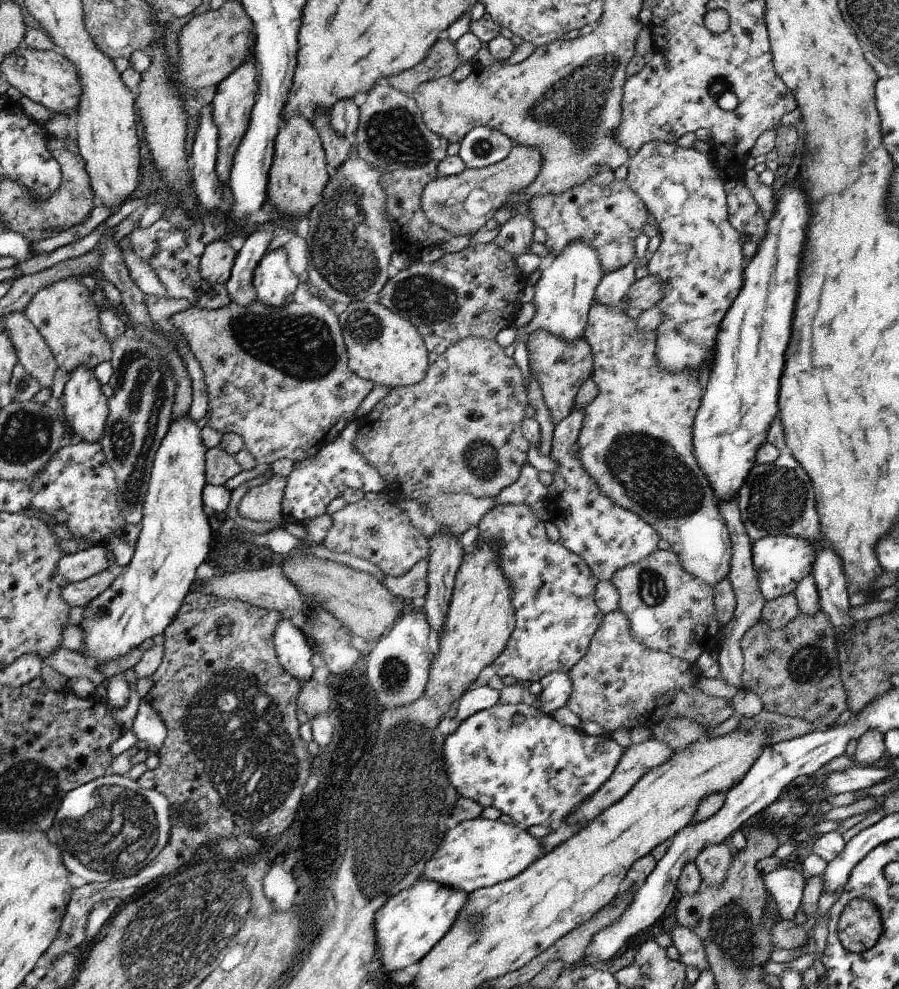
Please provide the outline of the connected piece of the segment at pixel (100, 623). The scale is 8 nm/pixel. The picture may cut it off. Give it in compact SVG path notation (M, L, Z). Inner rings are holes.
M186 414L171 422L167 437L162 441L155 455L149 488L143 505L142 529L135 546L131 562L121 568L112 585L96 596L85 608L79 628L83 631L81 652L90 665L104 665L127 656L136 651L139 646L162 635L177 618L181 606L189 593L196 578L196 568L210 554L212 528L204 514L202 490L205 490L207 480L207 448L204 445L201 429L196 419Z

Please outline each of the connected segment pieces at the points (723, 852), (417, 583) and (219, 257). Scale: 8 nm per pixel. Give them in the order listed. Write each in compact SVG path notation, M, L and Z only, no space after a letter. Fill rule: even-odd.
M729 841L707 845L693 861L708 887L718 887L727 878L735 850Z
M420 560L407 574L400 577L388 577L382 581L385 588L398 598L410 604L414 598L422 598L427 594L427 573L429 561Z
M220 239L206 244L200 260L200 275L205 282L225 286L230 279L236 256L229 242Z

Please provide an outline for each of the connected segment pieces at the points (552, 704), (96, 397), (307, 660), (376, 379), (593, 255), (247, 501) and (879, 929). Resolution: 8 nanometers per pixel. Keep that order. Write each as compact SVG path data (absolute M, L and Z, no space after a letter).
M550 672L539 682L542 684L542 693L537 697L543 706L538 710L546 715L552 715L555 710L564 707L568 702L573 692L571 677L569 672Z
M80 365L70 373L63 389L64 415L70 430L92 443L100 442L110 417L110 403L93 371Z
M281 619L274 635L275 651L278 652L280 664L293 678L308 681L314 672L311 664L312 650L307 644L305 634L290 620Z
M376 299L348 304L346 310L338 318L343 330L343 339L347 344L348 364L351 371L359 378L392 388L414 385L425 378L429 366L429 351L419 331L408 320L391 312L387 307L379 304Z
M573 241L554 257L552 266L539 275L532 303L536 307L534 319L524 327L526 336L542 328L564 341L583 337L590 308L596 299L596 288L606 274L596 250L585 241Z
M273 475L270 479L248 489L240 504L238 513L244 519L257 522L284 523L281 503L285 492L286 478Z
M853 899L841 913L837 930L838 939L846 950L852 953L871 950L883 932L881 911L872 901Z

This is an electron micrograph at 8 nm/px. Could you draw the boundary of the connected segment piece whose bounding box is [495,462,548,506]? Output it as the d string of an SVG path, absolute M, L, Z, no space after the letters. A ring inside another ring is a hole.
M526 462L521 469L520 477L495 498L496 505L535 504L543 501L548 493L547 487L539 480L539 471Z

